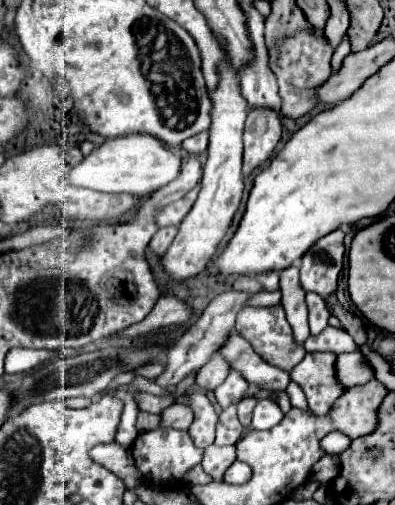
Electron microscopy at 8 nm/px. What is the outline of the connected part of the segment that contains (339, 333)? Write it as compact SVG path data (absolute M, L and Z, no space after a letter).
M326 327L318 337L316 335L310 335L310 337L304 341L304 348L308 353L325 351L344 353L344 351L356 351L358 349L354 339L344 329Z

